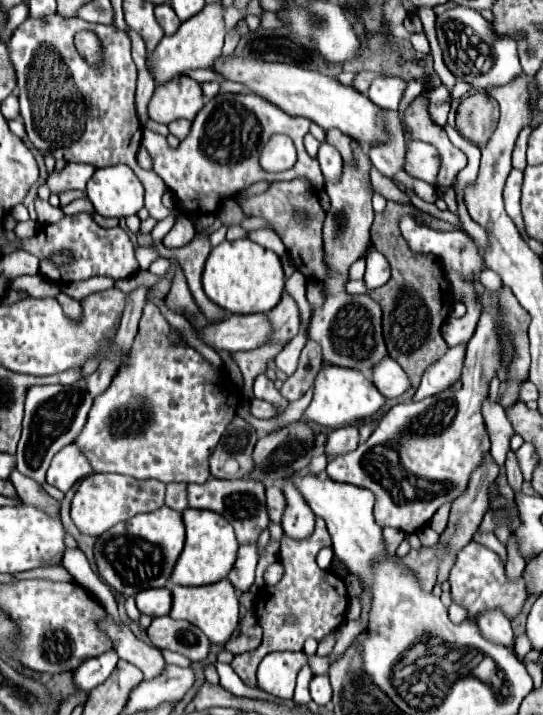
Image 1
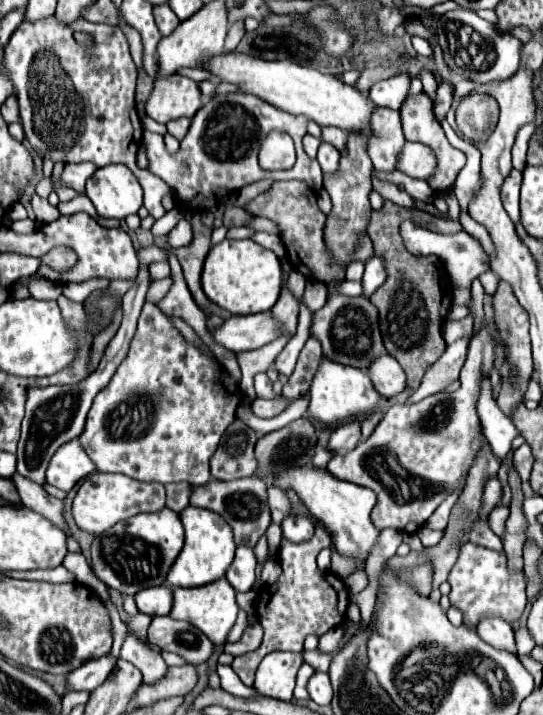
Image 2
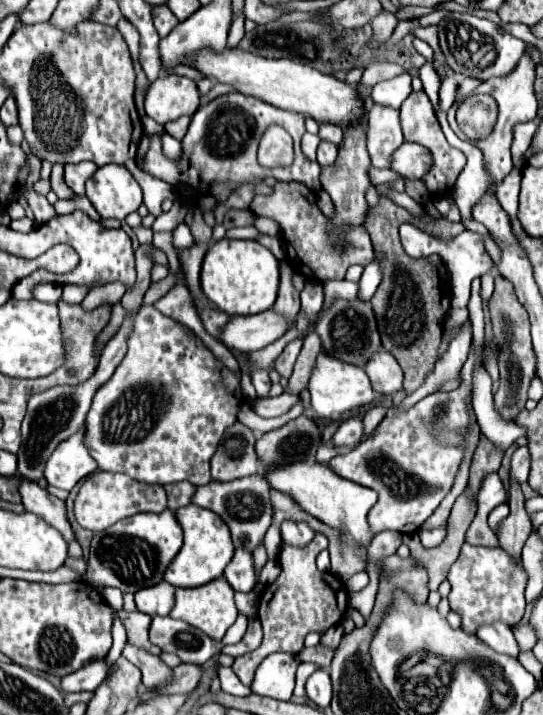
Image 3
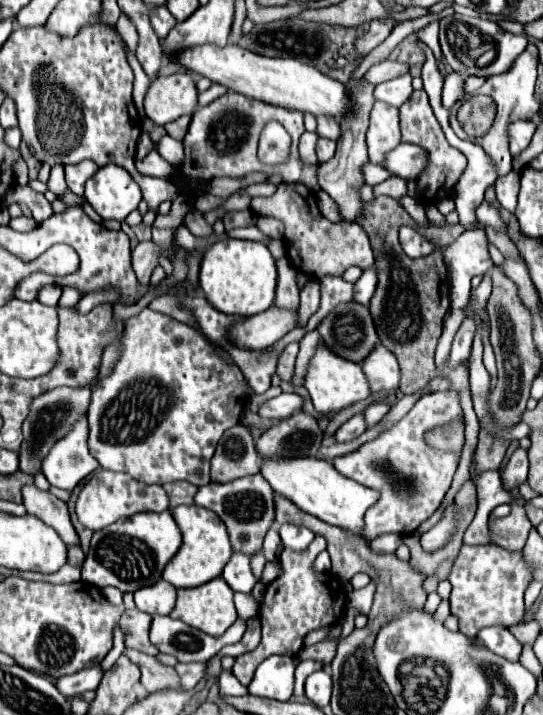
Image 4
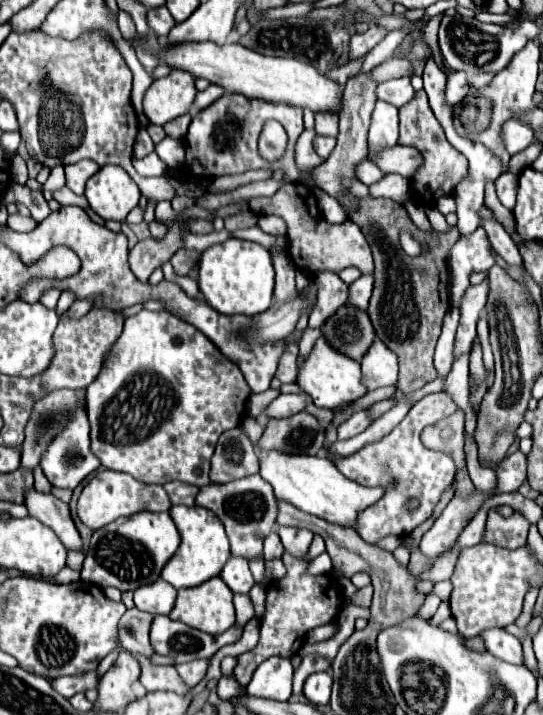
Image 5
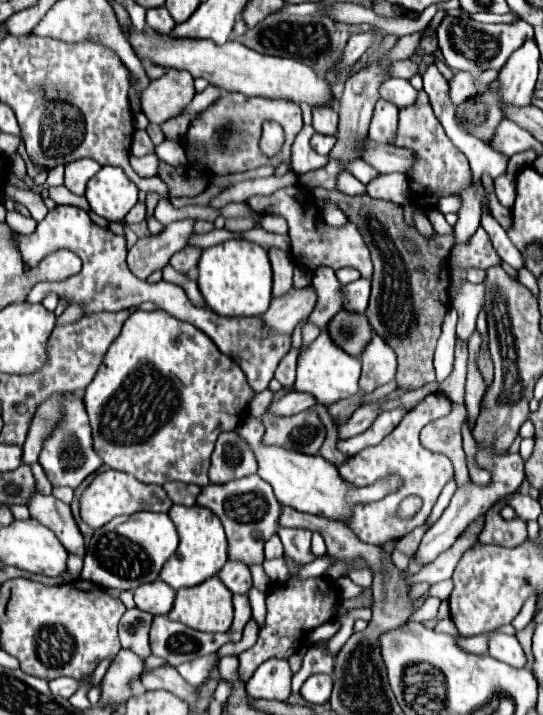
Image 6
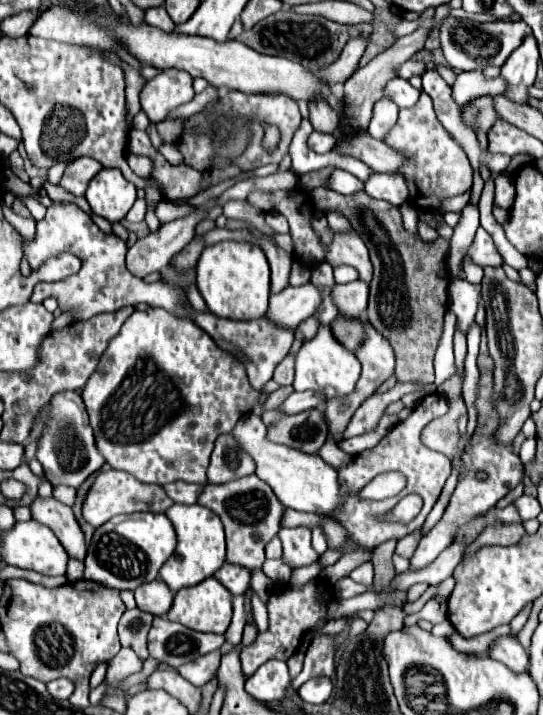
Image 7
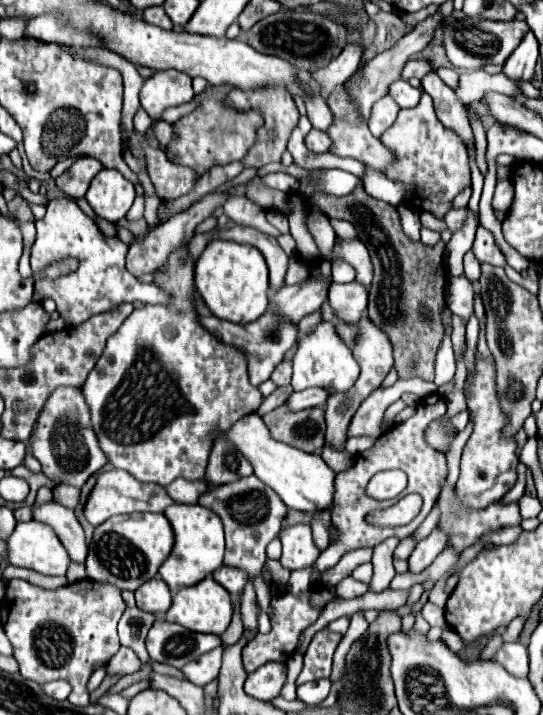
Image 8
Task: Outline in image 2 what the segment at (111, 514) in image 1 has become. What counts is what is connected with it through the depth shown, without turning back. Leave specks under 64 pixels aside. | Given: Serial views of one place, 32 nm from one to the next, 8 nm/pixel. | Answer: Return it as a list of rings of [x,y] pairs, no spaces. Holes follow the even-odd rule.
[[[92,472],[78,488],[72,502],[72,516],[80,530],[90,534],[102,534],[120,520],[128,520],[140,512],[156,512],[164,508],[164,484],[140,482],[124,474]]]

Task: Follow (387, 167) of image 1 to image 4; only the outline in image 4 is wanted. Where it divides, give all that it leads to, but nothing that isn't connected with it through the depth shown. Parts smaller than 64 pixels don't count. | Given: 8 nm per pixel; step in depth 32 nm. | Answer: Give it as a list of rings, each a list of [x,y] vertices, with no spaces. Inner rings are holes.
[[[376,102],[370,112],[370,128],[368,128],[370,162],[382,166],[386,154],[394,150],[400,142],[402,138],[400,138],[398,110],[394,106]]]

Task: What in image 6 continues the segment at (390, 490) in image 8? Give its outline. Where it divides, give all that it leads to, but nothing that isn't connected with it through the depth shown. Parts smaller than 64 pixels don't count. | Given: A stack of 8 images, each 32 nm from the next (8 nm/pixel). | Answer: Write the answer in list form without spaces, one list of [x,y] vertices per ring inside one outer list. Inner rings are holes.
[[[246,416],[244,422],[238,424],[238,434],[250,444],[252,452],[256,454],[258,476],[274,488],[274,494],[276,494],[278,502],[286,504],[286,506],[292,506],[300,512],[320,514],[328,520],[338,520],[338,522],[346,524],[352,518],[352,508],[354,506],[376,502],[376,500],[384,498],[388,490],[396,490],[400,486],[400,478],[392,476],[386,482],[376,482],[372,486],[360,488],[360,486],[354,486],[352,482],[346,482],[338,474],[338,468],[332,462],[328,462],[326,458],[322,458],[320,454],[308,456],[308,454],[278,448],[278,446],[264,446],[262,444],[264,424],[258,418],[252,418],[252,416]]]

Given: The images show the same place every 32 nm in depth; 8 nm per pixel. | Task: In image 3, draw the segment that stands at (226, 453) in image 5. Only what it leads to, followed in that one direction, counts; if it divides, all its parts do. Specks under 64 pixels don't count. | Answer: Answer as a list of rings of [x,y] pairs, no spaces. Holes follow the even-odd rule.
[[[242,422],[232,424],[224,432],[216,454],[210,460],[212,478],[218,482],[228,482],[256,474],[260,462],[256,458],[254,444],[256,436],[248,426]]]

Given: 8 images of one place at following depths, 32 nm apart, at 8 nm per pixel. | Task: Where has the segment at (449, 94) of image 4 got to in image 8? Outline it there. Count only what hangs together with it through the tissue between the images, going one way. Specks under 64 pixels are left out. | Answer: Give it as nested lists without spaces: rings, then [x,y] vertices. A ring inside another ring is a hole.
[[[476,70],[476,72],[462,72],[454,92],[456,96],[460,96],[460,102],[472,104],[480,100],[486,92],[500,92],[500,94],[512,96],[514,90],[516,86],[504,74],[490,76],[484,70]]]

